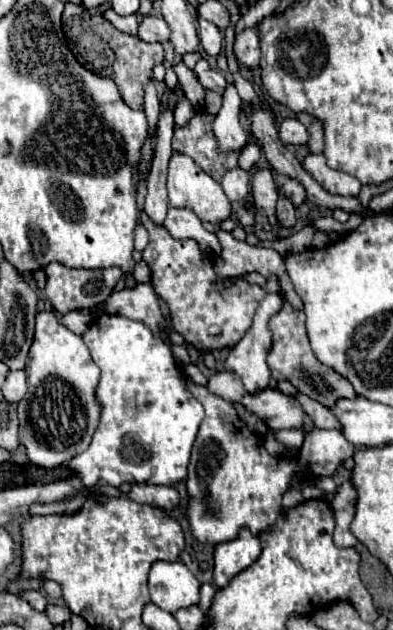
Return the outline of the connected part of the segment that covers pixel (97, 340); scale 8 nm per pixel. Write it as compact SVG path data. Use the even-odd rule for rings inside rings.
M101 315L99 319L95 319L89 331L83 335L83 341L89 347L93 361L101 369L97 395L103 403L103 411L91 445L81 455L73 457L69 467L87 487L119 487L121 483L173 485L183 481L187 475L191 447L205 413L201 403L197 403L185 389L183 373L179 371L179 365L171 355L171 347L157 339L143 323L121 315Z

